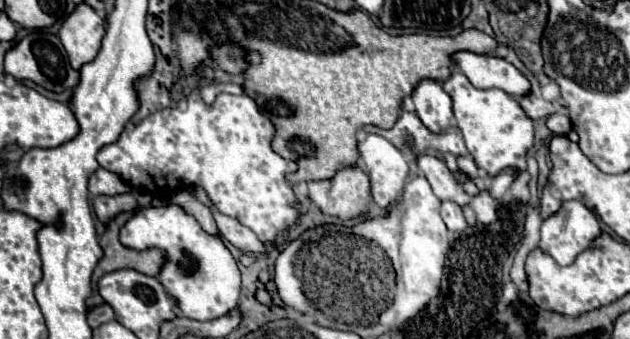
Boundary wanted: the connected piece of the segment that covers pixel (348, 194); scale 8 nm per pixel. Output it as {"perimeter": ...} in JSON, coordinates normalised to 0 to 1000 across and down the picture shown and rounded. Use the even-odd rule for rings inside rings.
{"perimeter":[[[567,493],[541,499],[541,510],[522,534],[490,540],[490,587],[516,634],[544,652],[573,640],[589,599],[586,516]]]}

